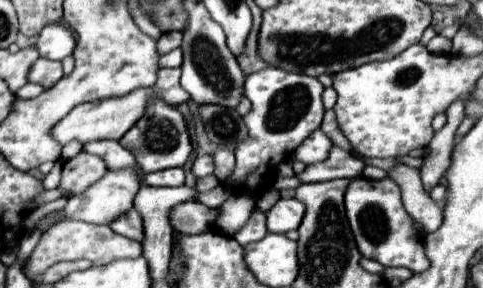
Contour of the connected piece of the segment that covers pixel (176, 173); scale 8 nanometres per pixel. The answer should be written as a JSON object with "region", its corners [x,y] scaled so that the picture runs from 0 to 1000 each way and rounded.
{"region":[[[346,583],[346,590],[300,604],[296,632],[304,646],[375,646],[383,632],[383,604],[379,583]]]}

